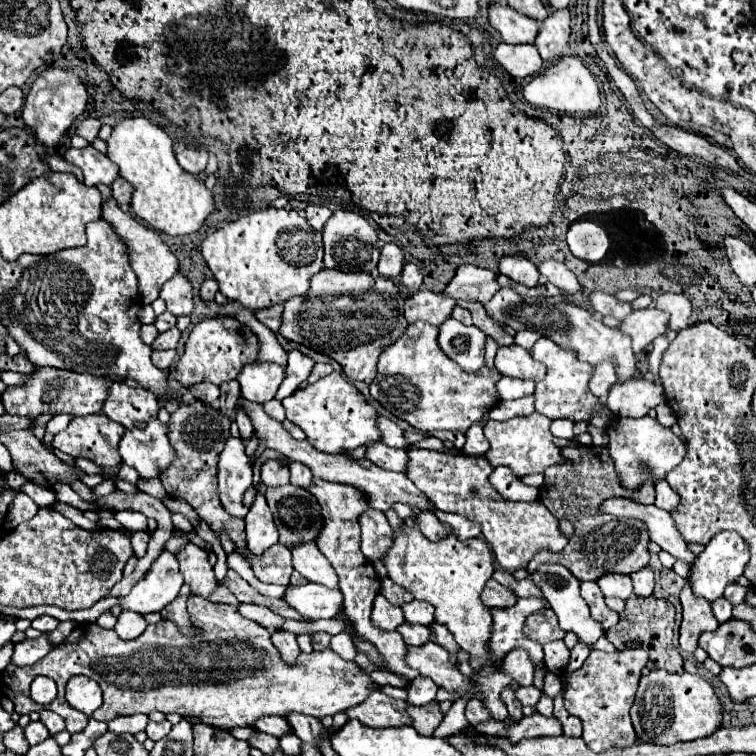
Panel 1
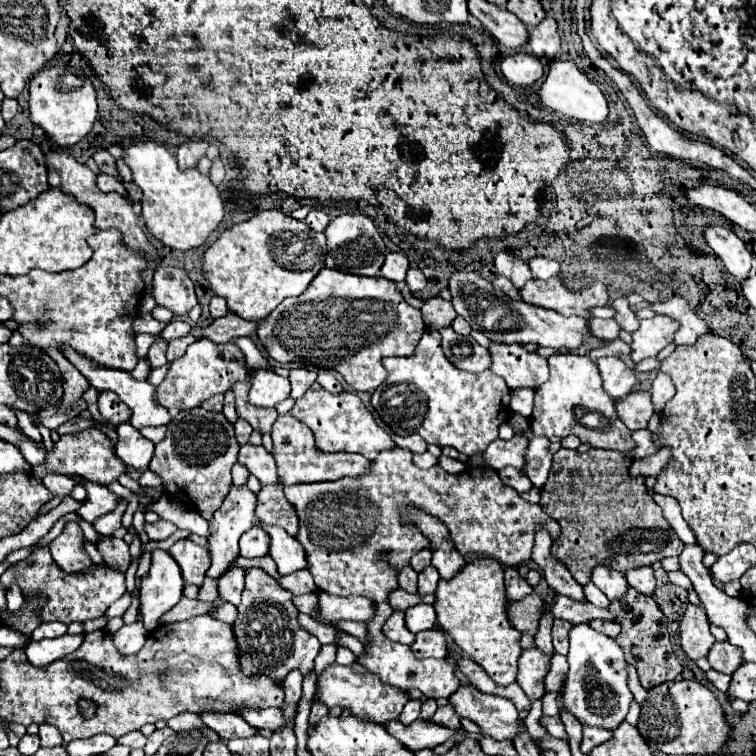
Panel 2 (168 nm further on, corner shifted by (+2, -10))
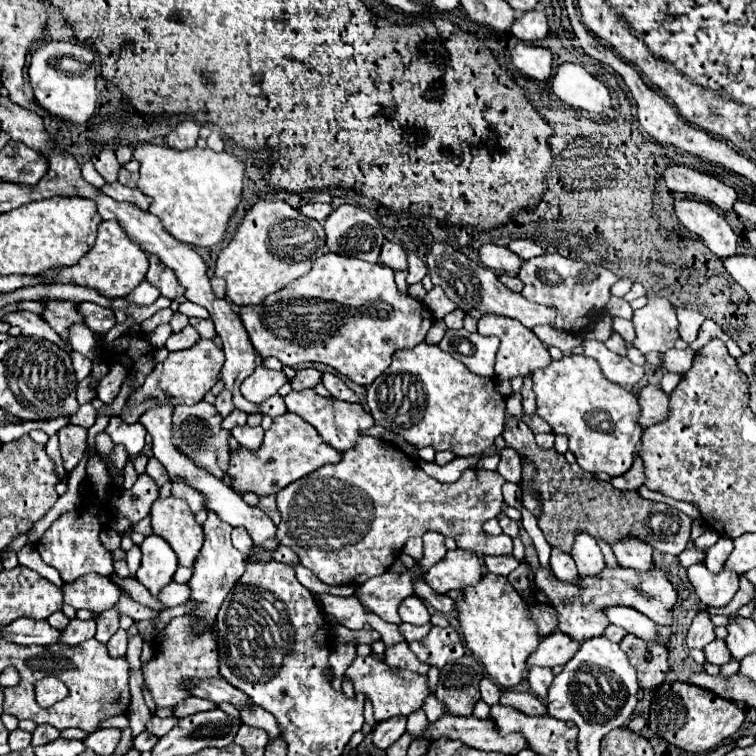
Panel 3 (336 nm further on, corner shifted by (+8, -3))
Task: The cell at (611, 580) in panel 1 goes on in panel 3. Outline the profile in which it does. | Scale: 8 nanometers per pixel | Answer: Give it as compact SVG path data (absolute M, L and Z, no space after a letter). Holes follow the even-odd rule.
M586 533L576 535L576 541L574 541L574 547L572 547L570 555L576 561L576 567L578 567L582 577L600 575L600 571L606 567L602 551L600 551L596 539L592 539Z

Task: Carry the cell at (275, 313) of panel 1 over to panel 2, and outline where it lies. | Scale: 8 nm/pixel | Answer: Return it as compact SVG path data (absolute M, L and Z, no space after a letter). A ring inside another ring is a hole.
M226 314L220 320L214 320L210 326L202 330L202 336L212 340L212 342L234 342L240 336L250 336L254 334L254 322L246 322L238 318L236 314Z

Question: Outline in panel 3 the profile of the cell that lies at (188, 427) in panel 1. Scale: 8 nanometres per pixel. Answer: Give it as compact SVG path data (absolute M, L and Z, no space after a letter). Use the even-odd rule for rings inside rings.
M200 401L192 407L176 407L172 415L172 441L176 443L176 447L180 447L180 451L184 451L184 455L188 455L188 459L196 463L196 467L208 471L216 479L224 479L228 475L230 433L222 429L222 417L214 405Z

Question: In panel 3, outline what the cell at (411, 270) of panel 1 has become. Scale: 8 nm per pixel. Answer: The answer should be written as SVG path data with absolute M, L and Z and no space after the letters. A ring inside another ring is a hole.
M410 255L410 257L408 257L408 279L406 279L408 285L420 283L424 275L426 275L426 265L424 265L424 261L422 261L420 257L416 257L416 255Z

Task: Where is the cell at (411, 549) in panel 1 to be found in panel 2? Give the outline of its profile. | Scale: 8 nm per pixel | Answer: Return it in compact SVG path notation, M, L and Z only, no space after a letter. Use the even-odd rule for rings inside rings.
M480 558L466 564L464 574L456 574L450 582L438 584L436 590L436 614L444 628L444 634L454 640L462 652L466 652L474 662L478 662L486 674L500 686L516 682L518 658L522 654L520 638L522 634L514 630L506 616L506 604L510 602L504 586L504 570L492 558Z

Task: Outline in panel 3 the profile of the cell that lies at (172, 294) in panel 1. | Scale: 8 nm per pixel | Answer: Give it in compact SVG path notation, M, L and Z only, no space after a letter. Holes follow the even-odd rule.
M148 255L148 261L150 261L150 267L148 267L148 273L146 273L146 281L150 285L154 285L160 291L162 297L168 297L168 299L182 297L184 285L178 283L176 273L172 269L168 269L166 265L162 265L156 255Z

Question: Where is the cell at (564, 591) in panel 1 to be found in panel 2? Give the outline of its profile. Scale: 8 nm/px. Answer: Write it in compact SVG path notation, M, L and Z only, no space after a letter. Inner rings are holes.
M578 624L570 630L568 664L570 672L562 690L564 710L582 726L616 730L624 722L634 698L628 688L628 664L622 648L612 638L592 630L588 624Z

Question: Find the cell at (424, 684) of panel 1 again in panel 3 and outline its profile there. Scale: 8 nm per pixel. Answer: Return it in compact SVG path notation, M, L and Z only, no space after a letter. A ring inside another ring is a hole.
M396 715L392 719L386 719L382 723L374 725L374 745L378 749L388 749L396 739L400 739L400 735L406 731L406 717L404 715Z

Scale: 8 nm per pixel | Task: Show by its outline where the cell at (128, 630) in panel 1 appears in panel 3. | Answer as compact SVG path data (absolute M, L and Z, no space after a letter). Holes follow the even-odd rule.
M118 629L108 641L108 653L112 657L122 657L126 655L126 645L128 645L128 631Z

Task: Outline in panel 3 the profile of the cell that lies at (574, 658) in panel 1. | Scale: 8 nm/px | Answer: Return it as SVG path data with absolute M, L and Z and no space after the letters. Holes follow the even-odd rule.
M502 689L500 703L502 705L512 705L526 715L544 715L546 713L546 705L538 697L534 697L532 693L518 693L518 691Z

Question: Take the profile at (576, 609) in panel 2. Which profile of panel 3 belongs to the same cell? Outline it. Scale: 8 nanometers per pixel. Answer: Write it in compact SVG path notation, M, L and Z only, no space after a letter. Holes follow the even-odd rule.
M606 607L604 615L608 617L610 623L624 627L628 633L646 639L646 641L658 641L668 645L670 641L670 627L662 627L652 623L652 619L648 619L646 615L640 615L640 611L632 609L632 607Z

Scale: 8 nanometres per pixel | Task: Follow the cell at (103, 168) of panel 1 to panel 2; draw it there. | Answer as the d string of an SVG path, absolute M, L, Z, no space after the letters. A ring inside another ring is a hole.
M98 174L98 188L102 192L118 192L122 196L126 196L126 188L122 182L118 182L116 178L110 178L108 174Z

